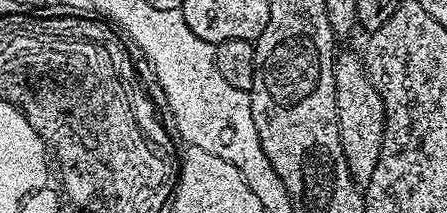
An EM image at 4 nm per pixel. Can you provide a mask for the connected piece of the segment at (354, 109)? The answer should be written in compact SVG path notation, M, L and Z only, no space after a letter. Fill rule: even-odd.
M346 49L335 56L334 82L336 83L336 111L340 123L340 147L344 147L344 159L348 163L348 171L354 176L355 185L365 187L372 179L372 171L376 171L376 163L380 163L380 151L384 143L384 127L386 126L384 103L376 87L370 82L361 52L353 53L352 50Z

